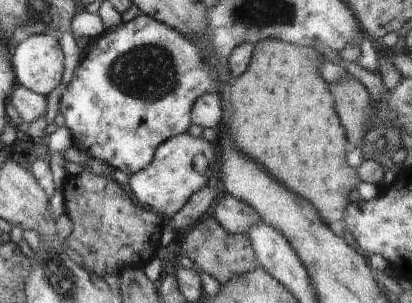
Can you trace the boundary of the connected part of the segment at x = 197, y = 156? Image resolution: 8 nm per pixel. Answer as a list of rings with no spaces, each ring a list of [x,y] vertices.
[[[188,133],[171,137],[157,147],[153,161],[146,169],[130,177],[129,189],[139,204],[157,209],[159,215],[172,219],[192,194],[207,185],[216,161],[215,153],[213,143],[202,137],[192,137]]]

